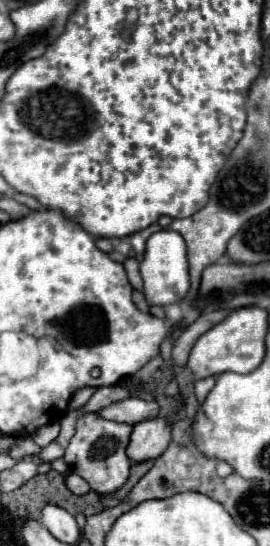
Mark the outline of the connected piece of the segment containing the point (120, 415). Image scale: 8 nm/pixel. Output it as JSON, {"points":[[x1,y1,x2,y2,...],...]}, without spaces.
{"points":[[127,398,117,404,111,404,99,412,103,418,113,422,125,422,125,424,137,424,141,420,149,420,159,416,159,402,157,400,145,400,145,398]]}

